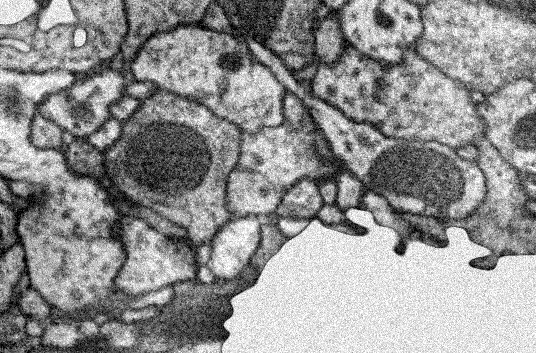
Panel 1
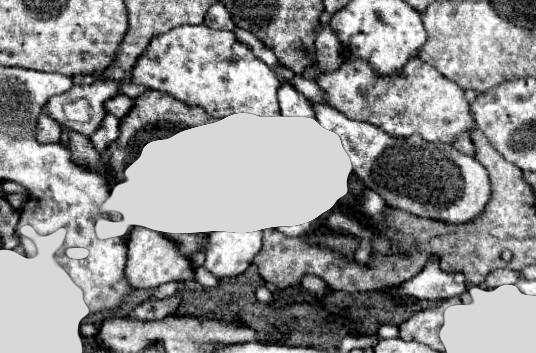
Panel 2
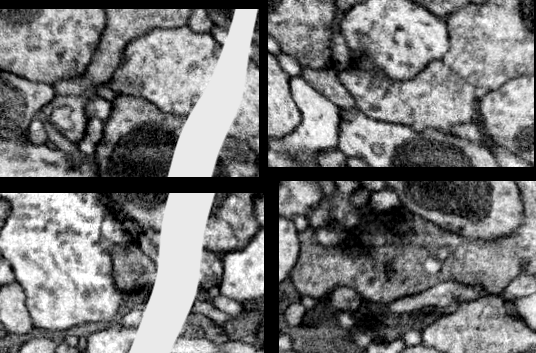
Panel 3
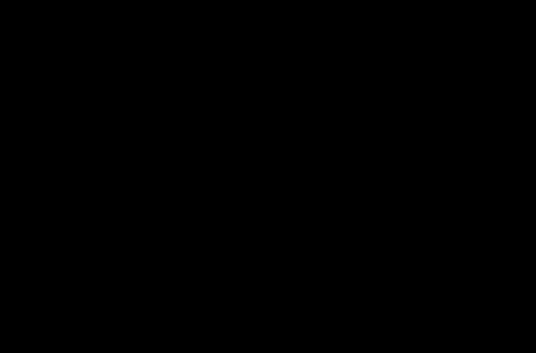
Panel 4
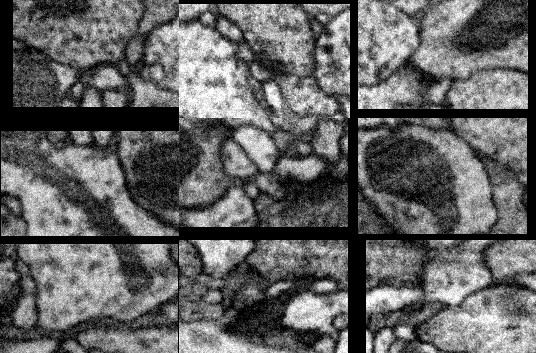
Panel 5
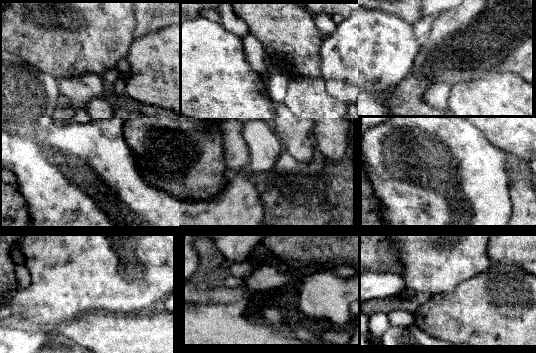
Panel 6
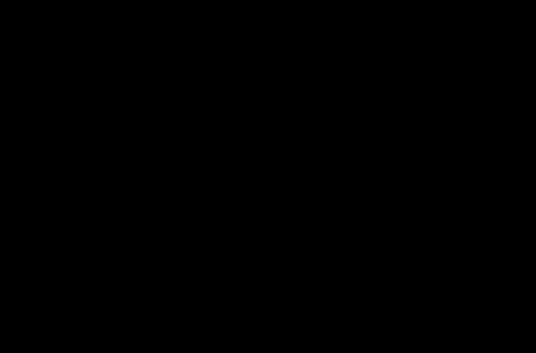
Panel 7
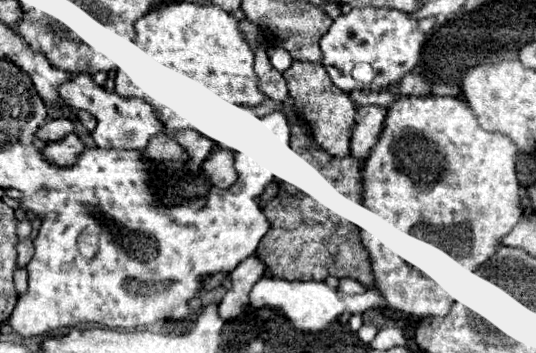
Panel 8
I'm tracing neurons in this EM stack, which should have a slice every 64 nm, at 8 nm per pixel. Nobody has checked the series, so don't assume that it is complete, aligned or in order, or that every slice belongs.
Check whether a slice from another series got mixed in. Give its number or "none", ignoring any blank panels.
none

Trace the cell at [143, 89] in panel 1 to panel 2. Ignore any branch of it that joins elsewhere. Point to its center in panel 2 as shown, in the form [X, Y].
[133, 90]

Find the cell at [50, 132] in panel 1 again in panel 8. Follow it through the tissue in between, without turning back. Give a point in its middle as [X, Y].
[51, 132]

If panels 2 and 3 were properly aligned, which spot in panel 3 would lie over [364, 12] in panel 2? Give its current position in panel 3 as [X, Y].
[379, 9]

